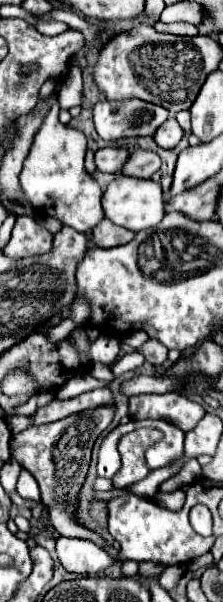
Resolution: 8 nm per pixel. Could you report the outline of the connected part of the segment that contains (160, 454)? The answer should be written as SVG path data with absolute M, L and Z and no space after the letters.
M130 420L128 424L120 424L116 426L108 436L124 436L132 430L138 430L138 428L158 428L162 432L162 440L158 440L156 444L152 444L148 450L146 450L146 462L148 462L148 468L154 470L154 468L162 468L162 466L168 466L170 462L182 458L182 452L184 452L184 432L180 428L176 428L174 424L166 422L166 420Z

